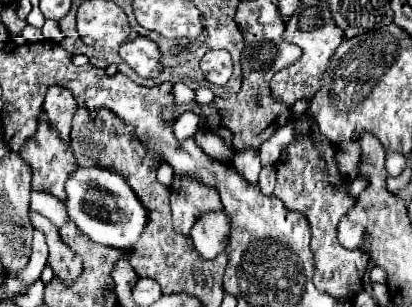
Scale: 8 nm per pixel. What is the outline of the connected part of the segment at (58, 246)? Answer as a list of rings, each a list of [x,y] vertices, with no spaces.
[[[30,213],[30,221],[34,225],[34,229],[40,229],[46,233],[46,241],[50,247],[50,257],[48,257],[48,265],[54,269],[54,275],[60,281],[74,281],[76,275],[82,271],[82,261],[78,259],[78,255],[74,255],[60,239],[58,229],[52,225],[50,219],[46,219],[40,213]]]

